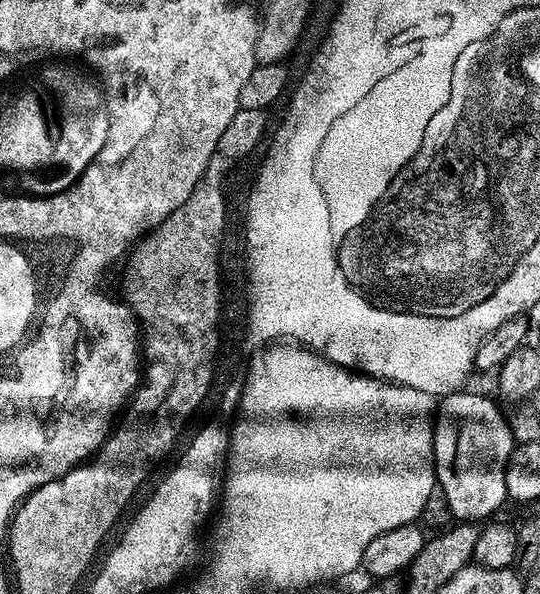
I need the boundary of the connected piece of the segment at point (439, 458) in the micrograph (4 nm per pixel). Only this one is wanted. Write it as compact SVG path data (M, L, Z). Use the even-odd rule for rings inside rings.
M460 393L443 395L434 418L436 485L453 519L476 524L479 518L490 517L508 498L506 470L514 449L513 427L504 420L494 399L484 394Z

